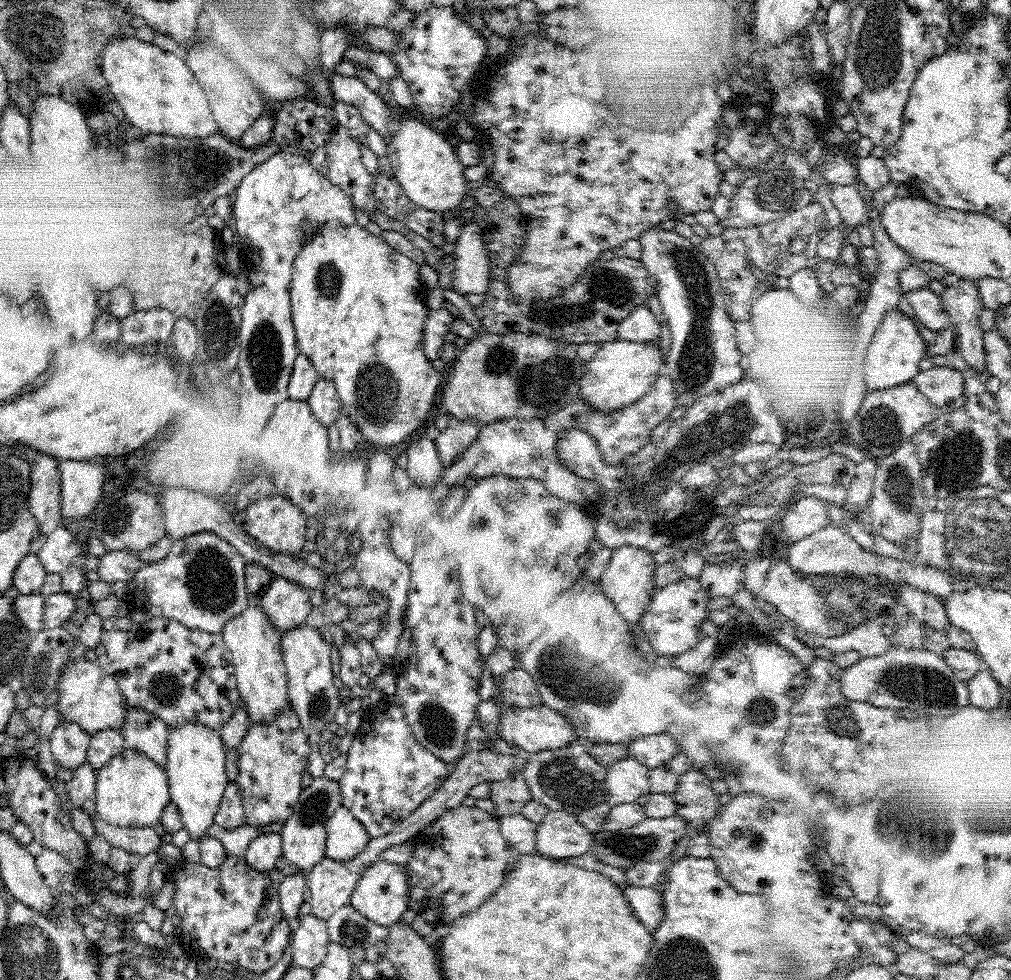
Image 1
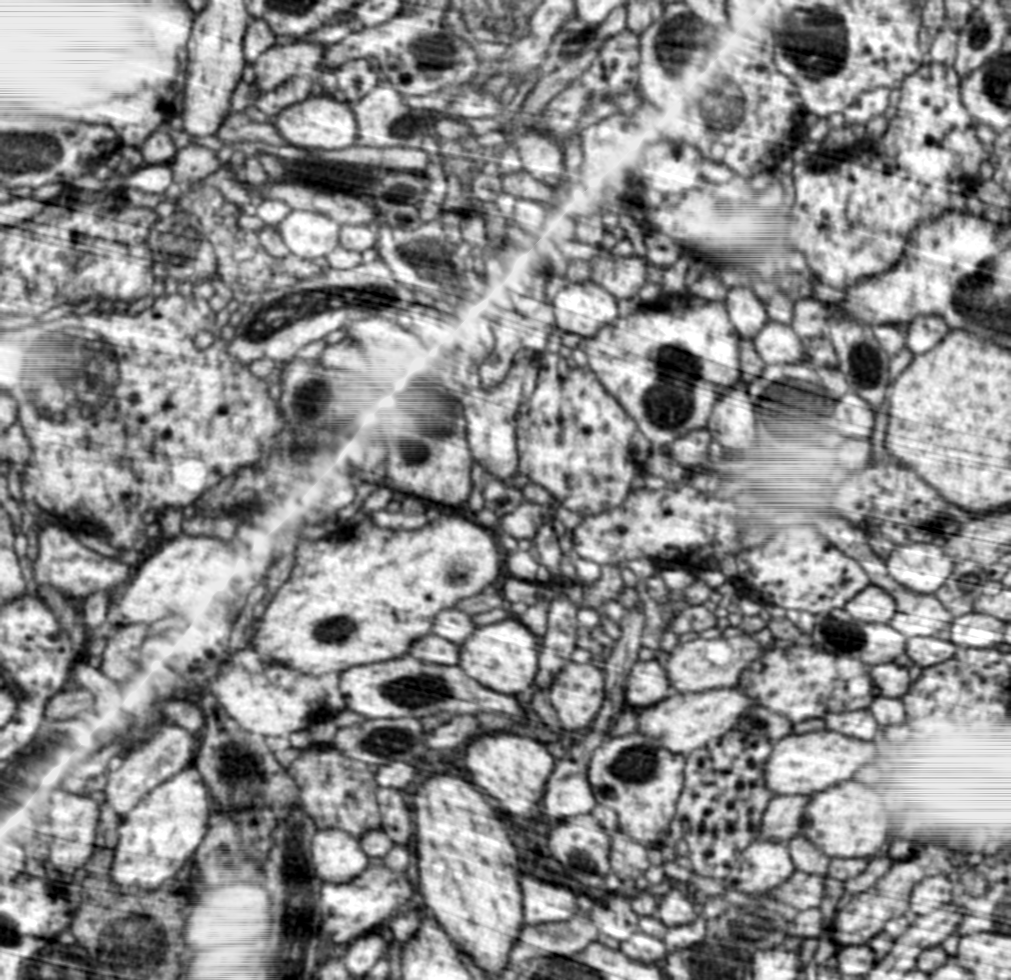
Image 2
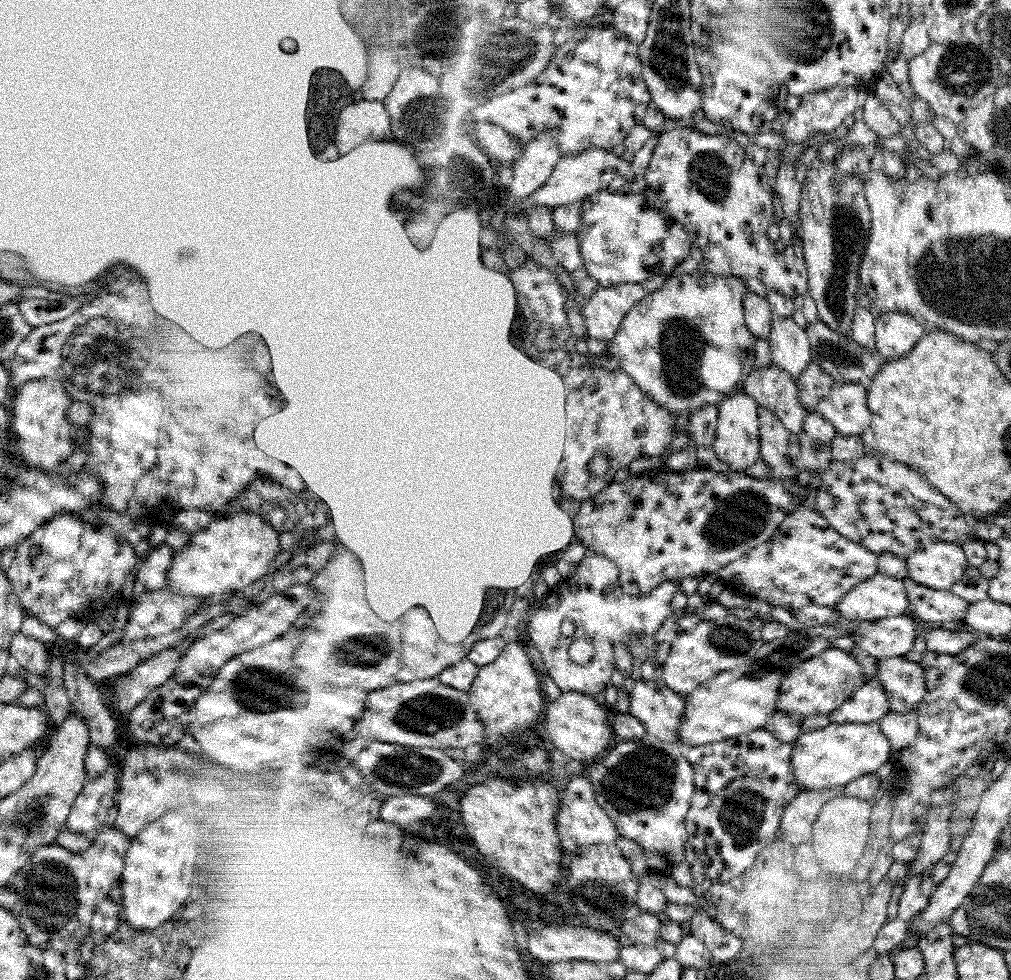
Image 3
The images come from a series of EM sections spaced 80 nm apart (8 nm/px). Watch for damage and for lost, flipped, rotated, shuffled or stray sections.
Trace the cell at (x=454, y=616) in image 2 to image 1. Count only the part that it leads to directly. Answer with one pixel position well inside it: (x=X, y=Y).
(x=322, y=402)

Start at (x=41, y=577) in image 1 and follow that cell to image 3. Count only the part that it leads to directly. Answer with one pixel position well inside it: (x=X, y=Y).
(x=665, y=979)

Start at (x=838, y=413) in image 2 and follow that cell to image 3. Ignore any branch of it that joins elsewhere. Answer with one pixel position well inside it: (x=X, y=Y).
(x=847, y=411)

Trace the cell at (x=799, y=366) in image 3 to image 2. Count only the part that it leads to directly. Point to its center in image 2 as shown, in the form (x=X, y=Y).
(x=778, y=345)

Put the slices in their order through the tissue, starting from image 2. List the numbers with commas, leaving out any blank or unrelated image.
2, 1, 3

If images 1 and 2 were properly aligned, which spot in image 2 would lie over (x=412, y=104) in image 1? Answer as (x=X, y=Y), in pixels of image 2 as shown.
(x=125, y=592)

